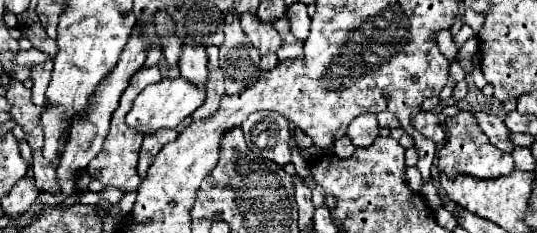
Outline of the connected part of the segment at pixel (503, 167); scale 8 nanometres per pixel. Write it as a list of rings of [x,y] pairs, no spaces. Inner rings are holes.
[[[477,122],[473,124],[461,124],[461,126],[447,126],[447,142],[439,150],[439,170],[447,176],[459,176],[459,174],[471,174],[477,178],[497,178],[501,174],[509,174],[515,168],[511,154],[501,152],[497,146],[493,146],[487,138],[487,134],[479,128]]]

